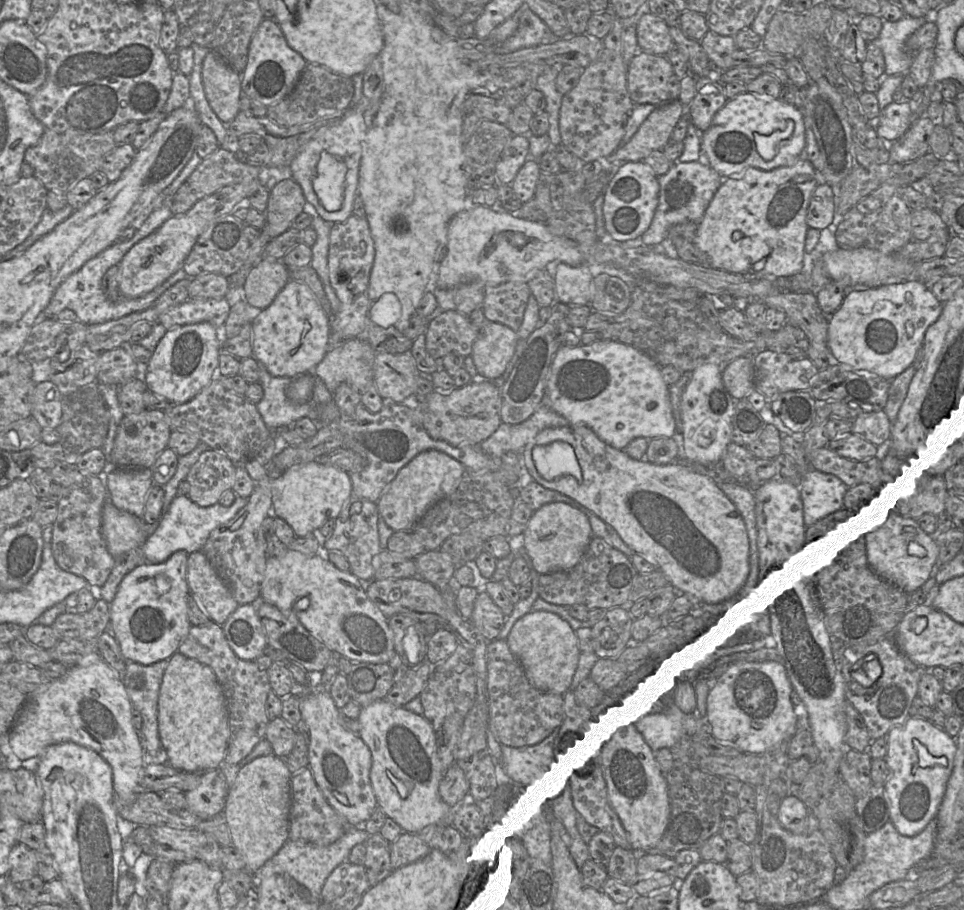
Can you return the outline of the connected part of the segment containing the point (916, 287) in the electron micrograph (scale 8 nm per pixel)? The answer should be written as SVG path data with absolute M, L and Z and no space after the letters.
M916 279L863 291L849 291L844 296L841 306L828 319L827 346L839 364L891 381L920 362L920 351L926 341L927 329L939 323L946 311L947 307L935 298L929 288Z

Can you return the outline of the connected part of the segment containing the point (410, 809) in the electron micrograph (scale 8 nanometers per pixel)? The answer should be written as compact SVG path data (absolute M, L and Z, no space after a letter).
M381 699L367 706L361 706L359 723L360 737L372 755L370 780L377 805L386 816L393 819L403 832L419 833L430 825L452 826L452 807L443 801L439 793L440 782L446 771L438 755L436 732L425 716Z

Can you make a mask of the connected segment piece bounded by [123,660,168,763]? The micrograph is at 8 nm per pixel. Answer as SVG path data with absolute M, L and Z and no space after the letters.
M160 660L150 665L126 661L123 684L127 695L142 716L139 732L145 753L145 763L155 762L161 749L158 732L158 697L168 660Z

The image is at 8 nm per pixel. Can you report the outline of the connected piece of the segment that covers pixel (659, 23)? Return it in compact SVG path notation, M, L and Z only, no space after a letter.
M650 11L638 20L636 35L639 49L656 55L666 55L674 44L667 23Z

